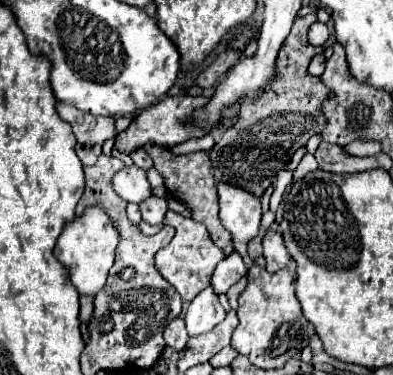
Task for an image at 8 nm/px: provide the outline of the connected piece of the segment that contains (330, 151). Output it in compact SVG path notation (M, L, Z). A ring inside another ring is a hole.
M326 141L320 143L314 157L316 157L318 167L322 171L330 171L330 173L336 173L336 175L358 173L358 171L366 171L366 169L374 167L374 163L372 163L374 157L364 157L362 159L362 157L344 155L340 145L332 145L332 143L326 143Z

